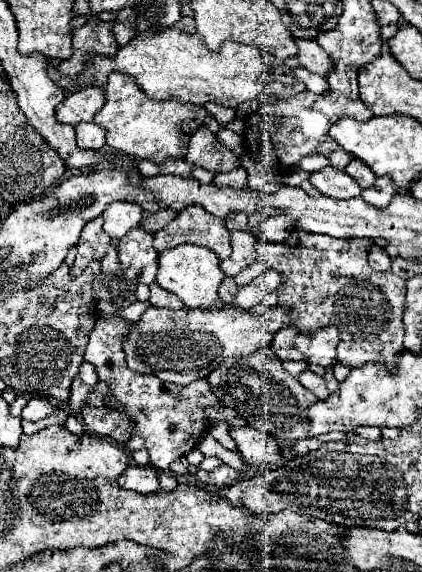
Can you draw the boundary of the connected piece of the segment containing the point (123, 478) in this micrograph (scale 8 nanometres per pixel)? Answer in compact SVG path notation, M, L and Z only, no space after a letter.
M128 466L118 478L118 486L138 494L152 494L160 488L158 472L150 466Z

